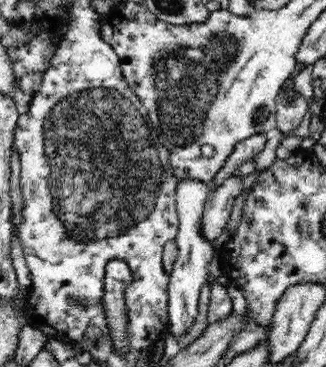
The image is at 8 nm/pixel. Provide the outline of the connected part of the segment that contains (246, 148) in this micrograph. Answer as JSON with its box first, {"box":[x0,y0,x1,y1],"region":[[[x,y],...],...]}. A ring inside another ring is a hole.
{"box":[211,133,266,189],"region":[[[256,133],[248,139],[239,141],[228,156],[223,168],[217,171],[217,175],[211,183],[213,189],[217,188],[225,179],[228,179],[236,167],[240,167],[245,161],[253,160],[257,153],[264,149],[266,143],[266,133]]]}

